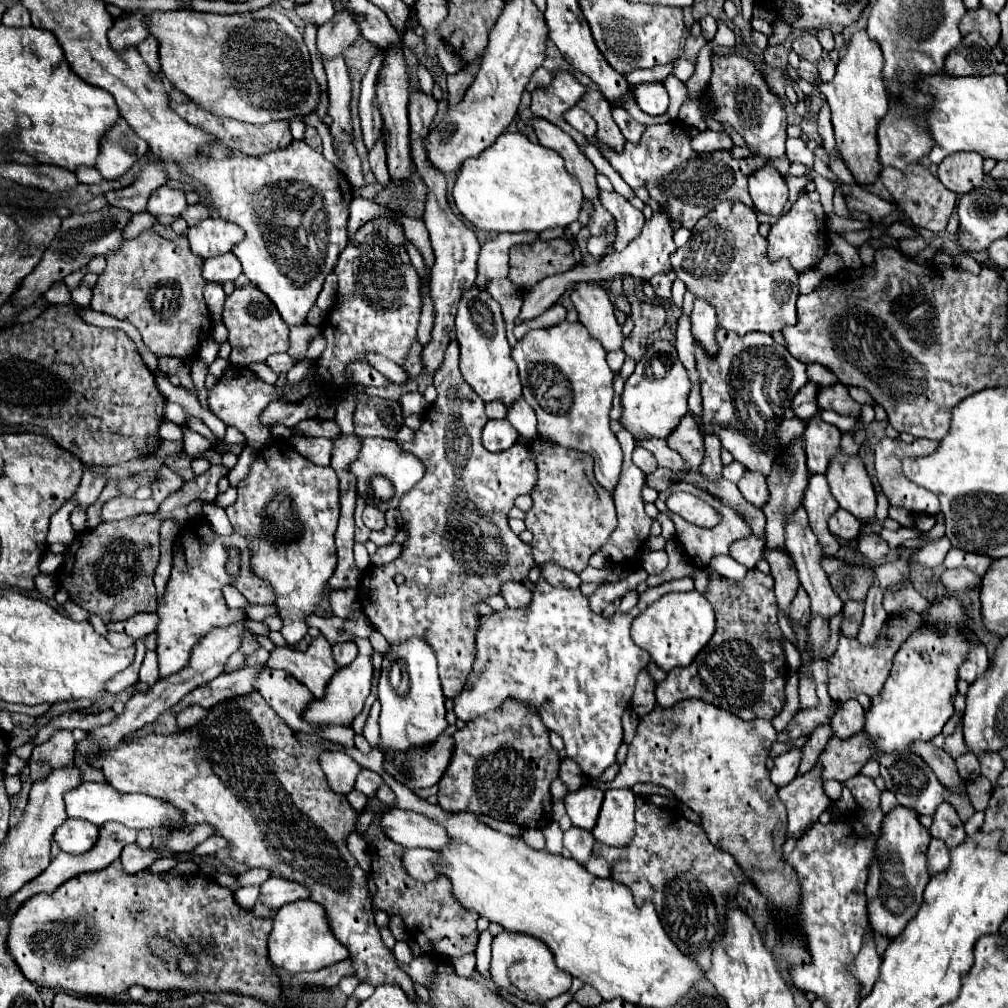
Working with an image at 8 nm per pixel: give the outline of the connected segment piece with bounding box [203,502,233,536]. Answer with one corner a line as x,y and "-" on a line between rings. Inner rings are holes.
207,502
207,504
203,506
203,514
205,514
205,518
211,522
213,530
215,530
219,536
229,536
229,534
233,532
233,530
231,530
231,524
229,524
229,520
227,520
225,508
219,508
219,506

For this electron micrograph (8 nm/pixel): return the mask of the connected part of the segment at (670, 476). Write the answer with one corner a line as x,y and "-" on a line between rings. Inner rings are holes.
657,468
655,472
647,474
647,480
645,484
649,488
655,488
655,490
667,490
671,484
675,484
679,480
679,474
673,474
671,470
665,470
665,468

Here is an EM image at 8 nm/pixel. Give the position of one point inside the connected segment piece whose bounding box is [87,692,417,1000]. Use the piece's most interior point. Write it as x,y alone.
241,769

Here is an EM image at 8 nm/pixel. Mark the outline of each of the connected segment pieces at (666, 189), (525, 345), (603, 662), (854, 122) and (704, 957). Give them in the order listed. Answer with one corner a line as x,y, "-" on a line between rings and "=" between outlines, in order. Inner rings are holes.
675,122
647,126
639,142
625,142
623,152
615,152
613,148
601,144
597,138
589,138
589,142
601,150
605,160
621,174
621,178
633,190
645,186
651,198
665,208
671,220
681,222
681,226
687,230
693,230
693,226
711,210
715,210
715,206
721,204
723,200
739,200
747,206
753,206
747,192
747,178
749,174
759,170
759,166
763,166
763,160
761,158
733,160
731,168
723,160
717,162
713,154
699,154
699,152
695,154
691,146
687,146
691,144
691,138
679,136
681,132
683,130
-
695,168
697,168
697,182
701,184
695,184
=
577,322
529,330
511,350
519,366
523,396
537,414
537,432
559,446
587,452
595,458
595,478
613,492
619,480
623,452
609,428
613,398
613,372
605,362
607,352
589,330
=
539,578
535,582
529,606
505,608
489,616
479,616
475,632
475,662
461,694
453,698
457,718
469,722
491,710
501,710
507,698
525,702
527,706
533,706
537,710
547,730
557,732
563,738
567,756
579,764
581,772
587,778
599,778
615,762
617,748
623,740
621,716
631,706
639,670
649,662
649,654
643,648
639,648
631,638
631,622
645,610
645,606
653,604
663,594
689,590
695,590
691,578
669,580
655,588
647,588
631,612
615,612
611,618
603,618
601,614
595,614
589,608
589,598
583,596
579,588
551,586
545,578
=
859,30
851,36
847,52
837,64
835,78
829,84
821,84
821,92
825,94
833,116
837,150
859,184
871,184
881,172
875,142
875,126
879,118
883,118
883,114
887,112
887,96
881,78
881,68
881,46
869,38
867,30
=
637,796
637,808
635,808
635,834
629,846
609,846
599,840
593,844
593,854
597,858
607,860
611,866
611,880
625,884
633,890
633,896
639,902
653,902
659,918
663,920
663,928
667,930
669,938
685,952
695,958
703,970
709,970
711,966
711,950
715,942
723,936
723,894
737,894
735,886
743,880
743,870
735,862
735,858
729,852
723,852
721,848
713,846
705,834
705,830
699,824
693,824
685,818
669,816
663,808
653,806
647,798

